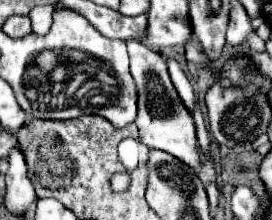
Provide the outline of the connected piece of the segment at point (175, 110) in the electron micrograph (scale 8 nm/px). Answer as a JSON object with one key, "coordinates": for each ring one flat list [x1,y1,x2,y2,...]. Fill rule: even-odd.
{"coordinates":[[128,41,128,53,130,53,130,73,138,87,138,119,136,125,140,129,140,139,152,149,166,151,192,169,198,169,198,153,196,153,196,129,194,119,190,111,182,105,170,75,166,67,166,59,162,59,160,53,152,51,150,47,142,45,140,41]]}

